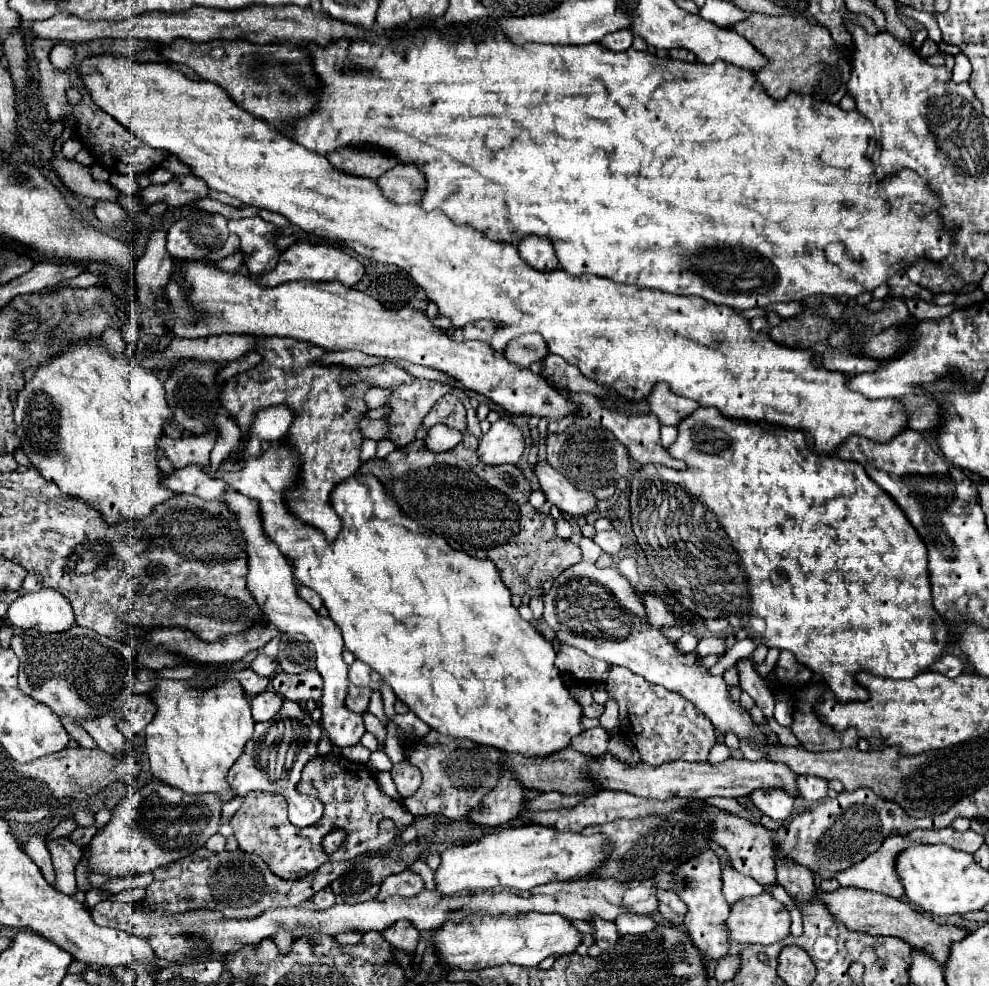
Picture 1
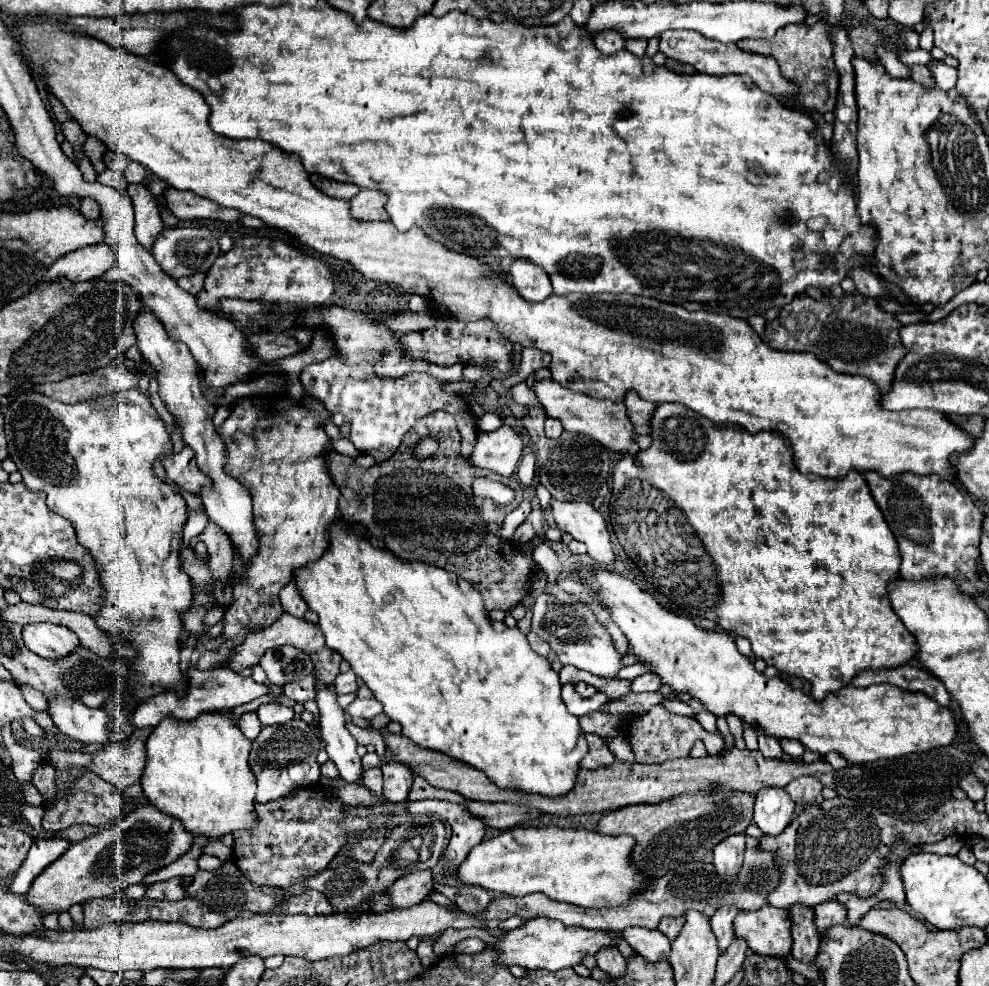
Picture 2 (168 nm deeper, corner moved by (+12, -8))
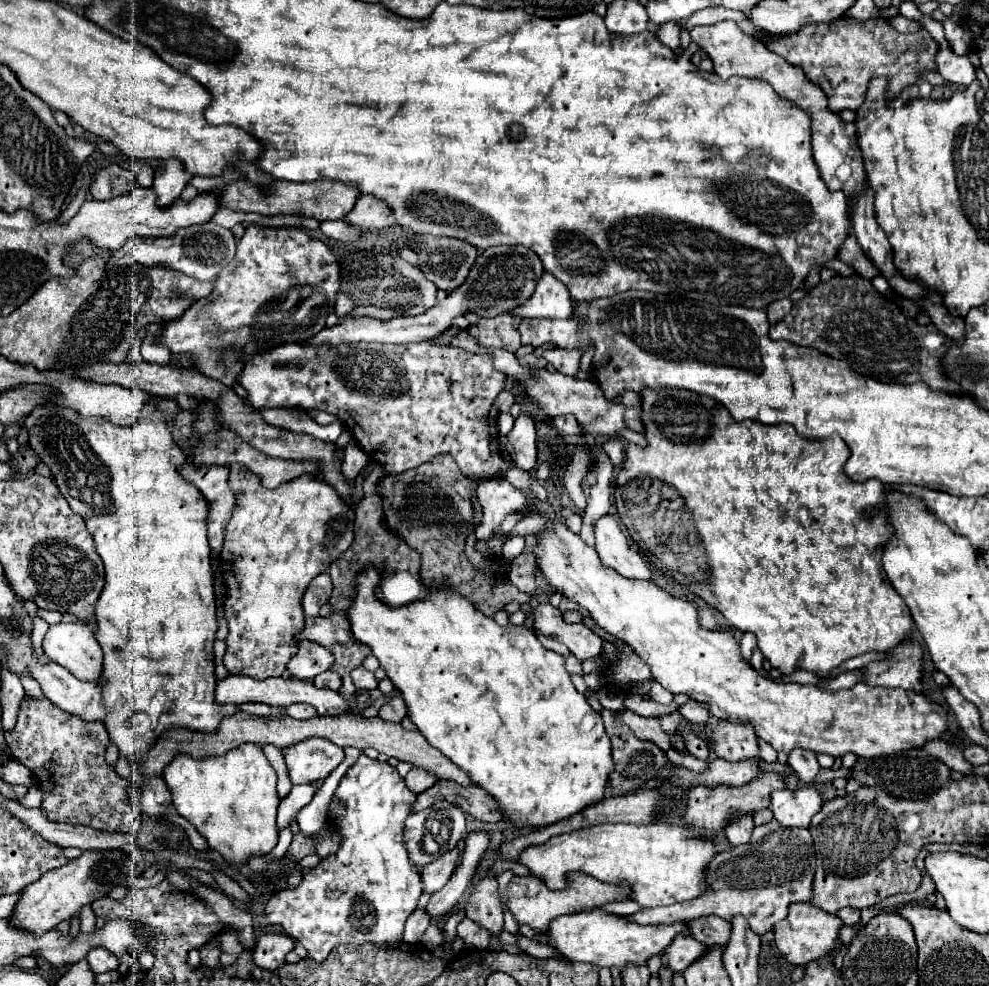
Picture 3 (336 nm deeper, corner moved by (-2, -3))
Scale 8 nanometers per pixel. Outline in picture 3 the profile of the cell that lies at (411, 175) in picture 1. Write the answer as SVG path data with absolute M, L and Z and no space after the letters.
M366 194L358 198L356 206L352 208L350 214L346 214L344 220L368 232L396 224L394 212L390 212L390 208L386 208L386 204L382 204L382 200L378 200L376 196L366 196Z

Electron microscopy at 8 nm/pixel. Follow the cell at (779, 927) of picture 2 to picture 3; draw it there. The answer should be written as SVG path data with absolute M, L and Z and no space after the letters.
M796 902L788 908L788 916L786 920L780 920L778 924L774 924L774 936L776 936L776 946L778 950L784 954L784 958L790 964L808 964L812 960L822 958L824 954L828 954L834 948L834 940L838 938L838 930L840 930L842 922L838 916L832 916L828 912L822 912L816 906L810 906L806 902Z

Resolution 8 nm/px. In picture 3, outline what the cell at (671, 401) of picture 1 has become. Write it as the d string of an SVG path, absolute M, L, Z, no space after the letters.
M624 392L624 396L620 394L616 398L616 402L624 402L626 404L626 412L624 412L624 422L630 430L636 430L636 432L644 432L642 428L642 398L640 394L636 392Z

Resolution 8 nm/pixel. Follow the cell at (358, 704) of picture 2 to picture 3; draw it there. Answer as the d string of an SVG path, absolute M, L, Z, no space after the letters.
M392 696L380 710L378 710L378 716L382 720L390 720L390 722L400 722L404 716L406 716L406 704L402 698L398 696Z

